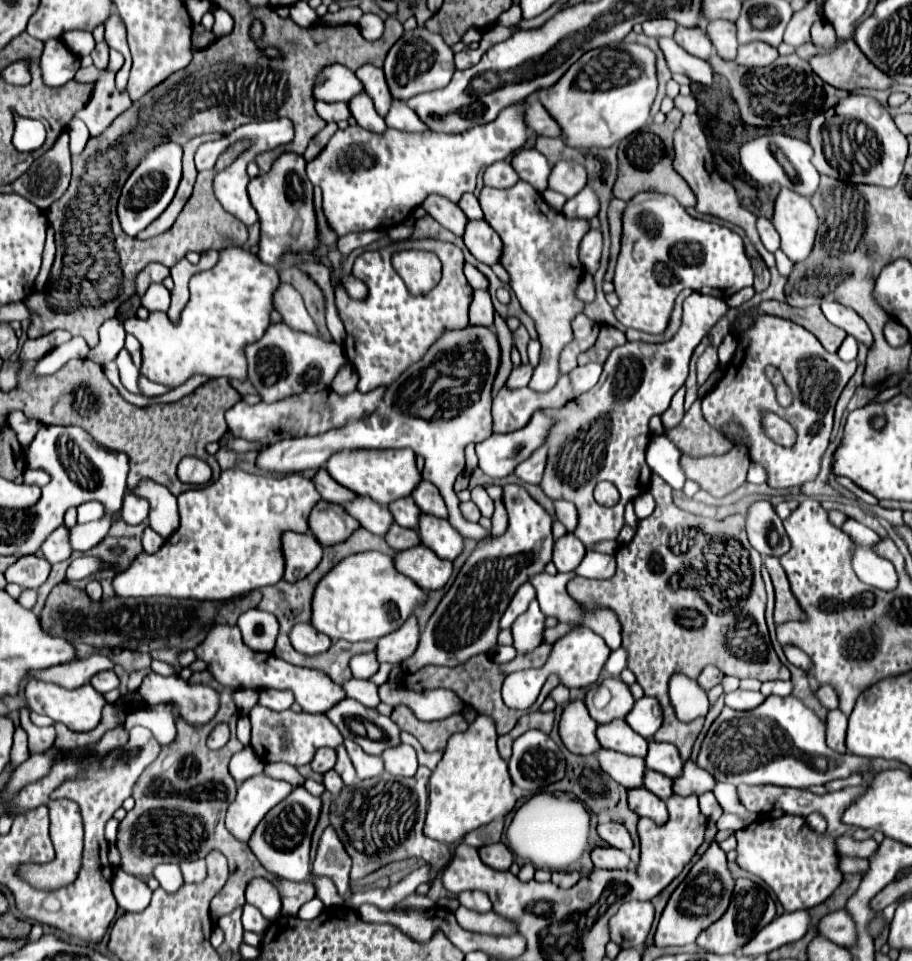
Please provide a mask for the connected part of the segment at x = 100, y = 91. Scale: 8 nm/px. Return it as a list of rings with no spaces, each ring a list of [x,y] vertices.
[[[94,65],[80,68],[75,80],[80,83],[91,82],[92,94],[88,104],[79,110],[75,117],[86,122],[91,137],[99,136],[118,118],[128,106],[132,106],[128,94],[120,94],[114,88],[114,74],[112,70],[96,70]]]

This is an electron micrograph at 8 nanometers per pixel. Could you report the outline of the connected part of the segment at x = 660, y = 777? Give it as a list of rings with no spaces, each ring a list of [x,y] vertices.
[[[648,770],[648,772],[646,772],[644,786],[646,786],[652,794],[656,794],[658,798],[662,798],[662,800],[668,800],[668,798],[674,794],[674,792],[672,792],[672,780],[670,780],[668,776],[664,776],[664,774],[654,772],[654,770]]]

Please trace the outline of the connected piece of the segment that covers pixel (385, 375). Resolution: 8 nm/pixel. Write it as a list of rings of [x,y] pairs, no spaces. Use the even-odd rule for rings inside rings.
[[[416,238],[394,242],[382,250],[366,250],[354,262],[352,274],[368,286],[368,298],[356,302],[348,298],[346,290],[336,288],[336,306],[346,328],[344,352],[348,362],[356,368],[360,380],[358,390],[364,394],[368,390],[388,386],[404,368],[414,364],[438,338],[444,330],[466,328],[468,326],[468,308],[472,302],[472,286],[462,274],[464,256],[462,250],[454,244],[446,244],[434,238]],[[402,250],[424,250],[434,252],[442,258],[442,280],[430,292],[414,296],[406,288],[404,280],[392,266],[392,254]],[[414,340],[414,352],[406,348],[404,342]]]

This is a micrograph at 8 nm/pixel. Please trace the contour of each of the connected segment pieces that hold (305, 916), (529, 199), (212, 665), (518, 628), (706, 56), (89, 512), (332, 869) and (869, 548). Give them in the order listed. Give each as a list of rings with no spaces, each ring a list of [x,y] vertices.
[[[314,898],[314,900],[306,902],[306,904],[302,904],[302,908],[298,910],[298,918],[300,918],[300,920],[312,920],[312,918],[316,918],[316,916],[320,914],[322,908],[324,908],[322,900]]]
[[[522,180],[514,188],[506,190],[484,186],[480,198],[486,222],[504,242],[502,266],[510,274],[510,288],[520,300],[524,312],[534,320],[538,340],[542,344],[540,364],[536,366],[528,386],[536,392],[548,392],[560,378],[558,360],[564,346],[572,340],[572,318],[584,312],[584,302],[576,296],[584,276],[578,246],[584,234],[590,230],[590,222],[582,218],[568,220],[562,212],[550,208],[540,192]]]
[[[214,626],[212,632],[208,632],[208,638],[196,648],[196,654],[200,660],[208,662],[208,670],[214,674],[214,678],[222,686],[232,686],[234,690],[264,690],[264,688],[276,688],[276,690],[292,690],[296,702],[302,706],[304,712],[312,714],[326,714],[336,702],[346,698],[346,692],[342,686],[334,684],[326,674],[310,668],[298,668],[292,666],[274,654],[266,652],[254,652],[250,650],[240,636],[238,626]]]
[[[532,600],[528,610],[512,624],[512,646],[516,648],[518,654],[530,654],[532,650],[536,650],[542,640],[544,640],[544,620],[546,616],[542,614],[538,600]]]
[[[676,28],[674,40],[678,42],[678,46],[682,46],[688,54],[702,58],[702,60],[710,60],[710,56],[714,54],[714,46],[710,42],[710,38],[700,30],[700,28]]]
[[[86,502],[84,506],[78,506],[78,524],[102,520],[104,516],[106,516],[106,510],[104,506],[100,506],[100,502]]]
[[[328,826],[322,834],[322,840],[318,844],[318,850],[316,850],[316,858],[312,862],[312,874],[314,876],[326,876],[330,878],[336,888],[338,888],[338,894],[342,896],[344,900],[344,906],[350,906],[350,896],[352,896],[352,890],[350,890],[350,856],[346,854],[340,838],[336,836],[334,828]]]
[[[846,520],[842,524],[842,532],[848,534],[854,544],[852,570],[856,572],[856,576],[864,584],[880,590],[896,588],[896,570],[892,562],[882,558],[874,548],[880,542],[880,536],[856,520]]]

